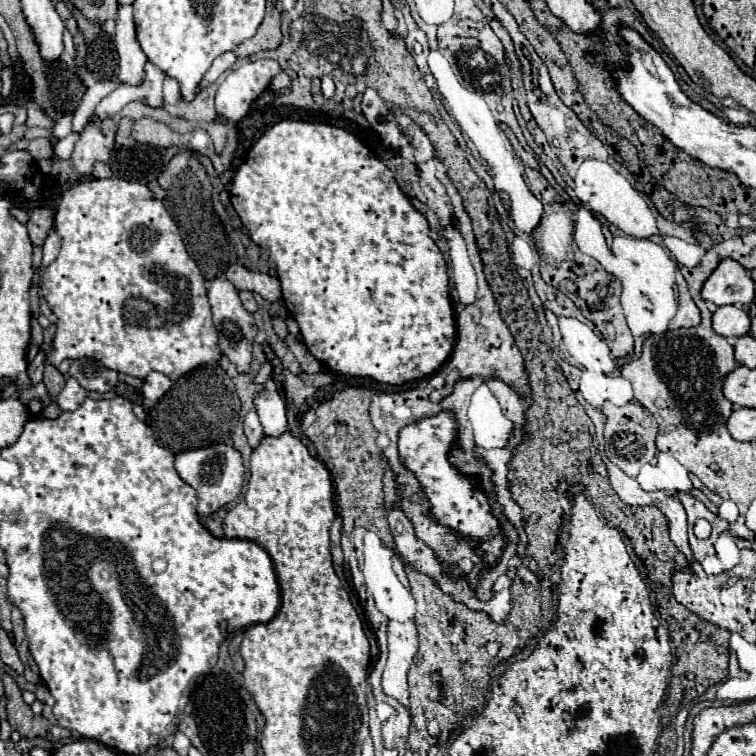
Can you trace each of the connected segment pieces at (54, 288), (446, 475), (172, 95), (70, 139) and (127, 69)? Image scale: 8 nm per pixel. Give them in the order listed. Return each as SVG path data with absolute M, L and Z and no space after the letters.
M121 178L81 182L73 188L69 188L67 194L61 196L61 202L55 208L55 230L61 236L61 250L59 250L55 262L51 262L51 266L47 266L47 270L45 270L45 300L59 320L57 320L57 334L55 334L53 342L41 346L41 350L47 350L47 362L45 364L59 366L61 360L65 360L65 358L75 360L75 358L87 356L87 358L95 358L95 360L103 362L103 366L107 366L109 370L121 372L121 374L145 378L149 372L161 372L165 376L169 376L171 380L179 380L181 376L197 370L199 366L209 366L209 368L219 366L223 352L219 350L217 330L215 330L213 320L211 320L205 278L201 276L195 260L187 254L185 244L181 240L181 234L179 234L179 228L173 222L173 218L169 216L169 212L165 210L165 204L161 200L157 200L147 186L143 186L139 182L127 182Z
M451 410L439 412L435 416L425 416L407 424L399 432L399 460L419 480L421 490L429 500L429 506L431 506L429 514L433 516L433 520L441 526L447 526L461 540L471 538L475 542L475 548L473 548L475 556L479 556L485 570L491 570L501 560L507 548L507 536L503 534L499 520L491 512L489 498L481 490L479 478L459 472L449 462L451 450L459 448L457 430L459 430L459 424Z
M165 76L165 102L167 104L177 104L177 102L181 102L183 98L179 98L179 86L175 84L175 80L173 78L169 78L169 76Z
M71 132L69 136L61 140L53 149L54 154L57 154L59 156L59 159L61 160L69 160L74 145L77 141L77 138L79 138L79 134L75 134L75 132Z
M119 6L117 10L115 46L119 52L119 80L125 84L141 84L143 64L147 62L147 56L143 54L135 38L135 22L131 6Z

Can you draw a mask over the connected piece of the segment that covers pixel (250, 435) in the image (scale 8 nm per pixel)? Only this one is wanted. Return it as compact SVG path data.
M249 410L247 416L245 416L245 422L243 422L243 428L245 428L245 436L249 440L251 446L257 446L259 440L263 438L263 428L261 428L261 422L259 422L259 416L255 410Z

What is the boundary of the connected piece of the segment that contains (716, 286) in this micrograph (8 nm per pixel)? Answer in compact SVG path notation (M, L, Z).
M725 258L717 264L701 290L703 300L721 304L749 304L755 298L755 282L735 260Z

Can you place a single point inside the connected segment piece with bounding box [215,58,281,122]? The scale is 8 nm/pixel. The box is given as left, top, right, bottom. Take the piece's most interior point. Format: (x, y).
(243, 86)

